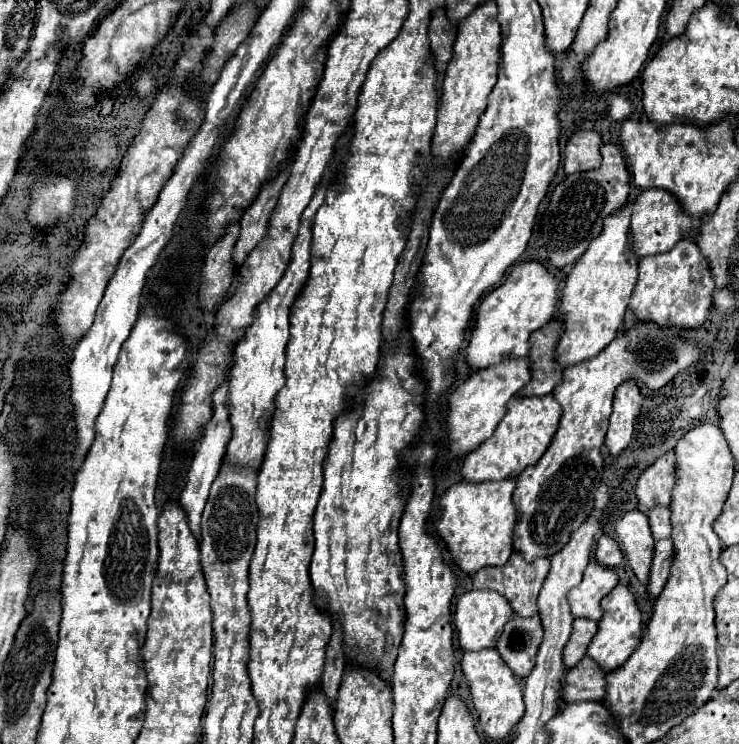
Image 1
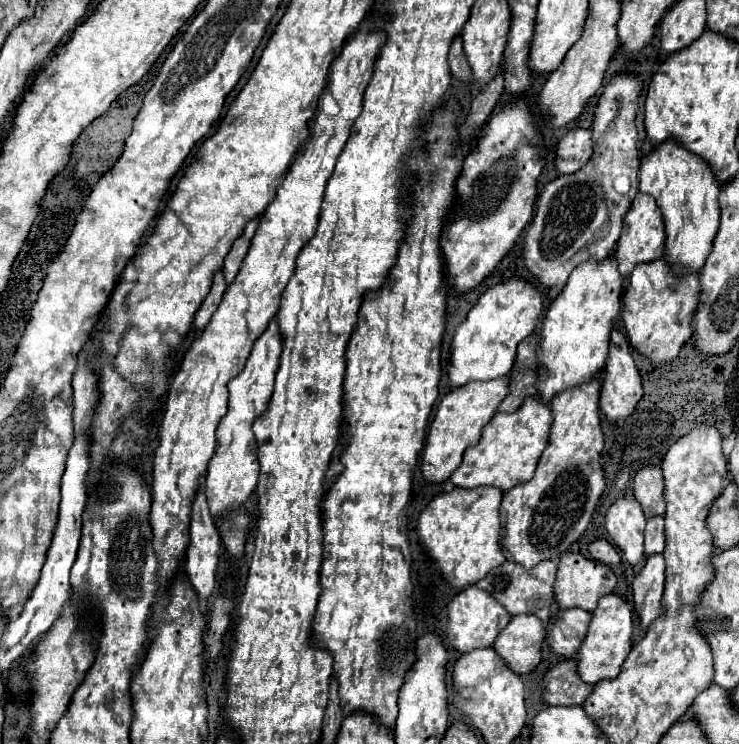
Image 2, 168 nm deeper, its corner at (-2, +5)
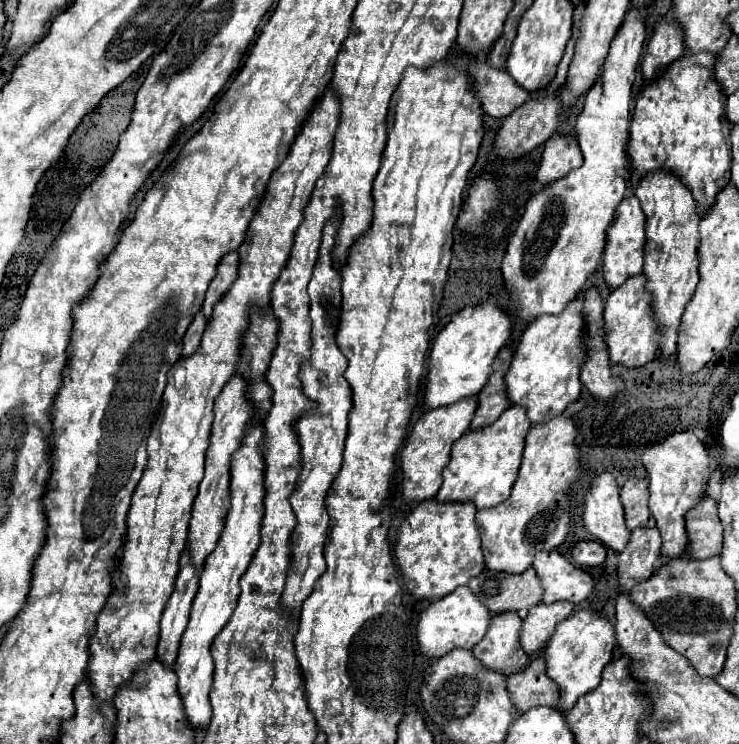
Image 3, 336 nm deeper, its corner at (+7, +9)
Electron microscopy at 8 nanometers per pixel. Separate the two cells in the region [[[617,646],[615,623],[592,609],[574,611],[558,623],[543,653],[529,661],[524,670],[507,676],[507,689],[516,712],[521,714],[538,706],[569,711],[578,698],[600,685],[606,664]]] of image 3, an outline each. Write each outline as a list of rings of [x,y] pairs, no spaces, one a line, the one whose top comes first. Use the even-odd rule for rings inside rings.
[[[578,609],[569,618],[558,623],[554,635],[551,635],[541,654],[549,678],[559,688],[559,705],[556,709],[569,711],[578,698],[600,685],[604,667],[612,660],[615,646],[615,623],[592,609]]]
[[[542,655],[529,661],[524,670],[507,676],[507,689],[518,714],[538,706],[559,705],[558,685],[549,678]]]

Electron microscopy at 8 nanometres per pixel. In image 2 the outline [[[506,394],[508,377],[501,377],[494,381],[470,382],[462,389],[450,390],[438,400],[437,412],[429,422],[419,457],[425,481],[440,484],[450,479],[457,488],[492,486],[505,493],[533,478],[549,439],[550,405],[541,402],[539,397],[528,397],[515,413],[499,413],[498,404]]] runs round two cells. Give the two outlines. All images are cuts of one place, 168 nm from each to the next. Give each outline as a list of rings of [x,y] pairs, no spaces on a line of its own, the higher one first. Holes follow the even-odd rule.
[[[508,377],[494,381],[470,382],[462,389],[452,389],[437,402],[436,414],[429,422],[424,447],[419,457],[423,479],[431,484],[440,484],[450,479],[459,468],[463,453],[469,446],[479,443],[483,427],[497,412],[498,404],[508,394]]]
[[[539,397],[524,398],[523,405],[515,413],[496,412],[489,423],[483,427],[479,443],[466,448],[461,465],[450,476],[457,488],[478,488],[492,486],[505,491],[528,482],[543,450],[545,450],[551,427],[550,405],[541,402]]]

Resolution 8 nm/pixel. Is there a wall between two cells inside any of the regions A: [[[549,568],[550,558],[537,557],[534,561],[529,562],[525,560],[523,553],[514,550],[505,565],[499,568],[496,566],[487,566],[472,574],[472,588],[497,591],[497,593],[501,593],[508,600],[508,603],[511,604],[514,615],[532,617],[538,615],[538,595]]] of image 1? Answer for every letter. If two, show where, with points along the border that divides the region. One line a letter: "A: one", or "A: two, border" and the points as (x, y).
A: one

